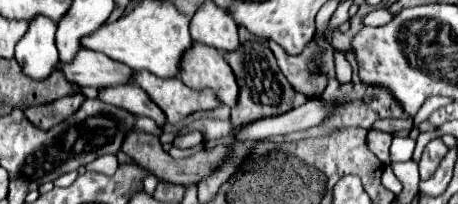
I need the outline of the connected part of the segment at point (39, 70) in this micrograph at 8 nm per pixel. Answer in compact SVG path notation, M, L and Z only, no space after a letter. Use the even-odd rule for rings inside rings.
M34 18L28 32L16 44L16 62L24 76L32 80L48 78L58 64L56 44L54 44L56 24L48 18Z

